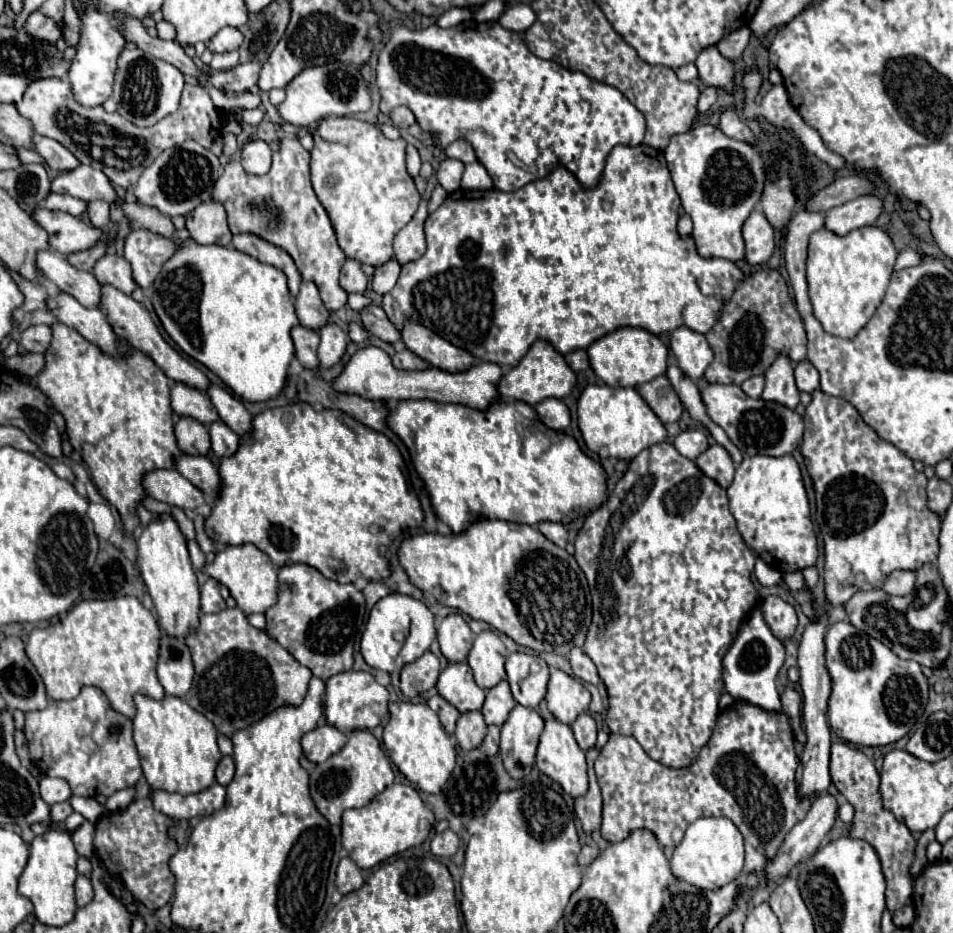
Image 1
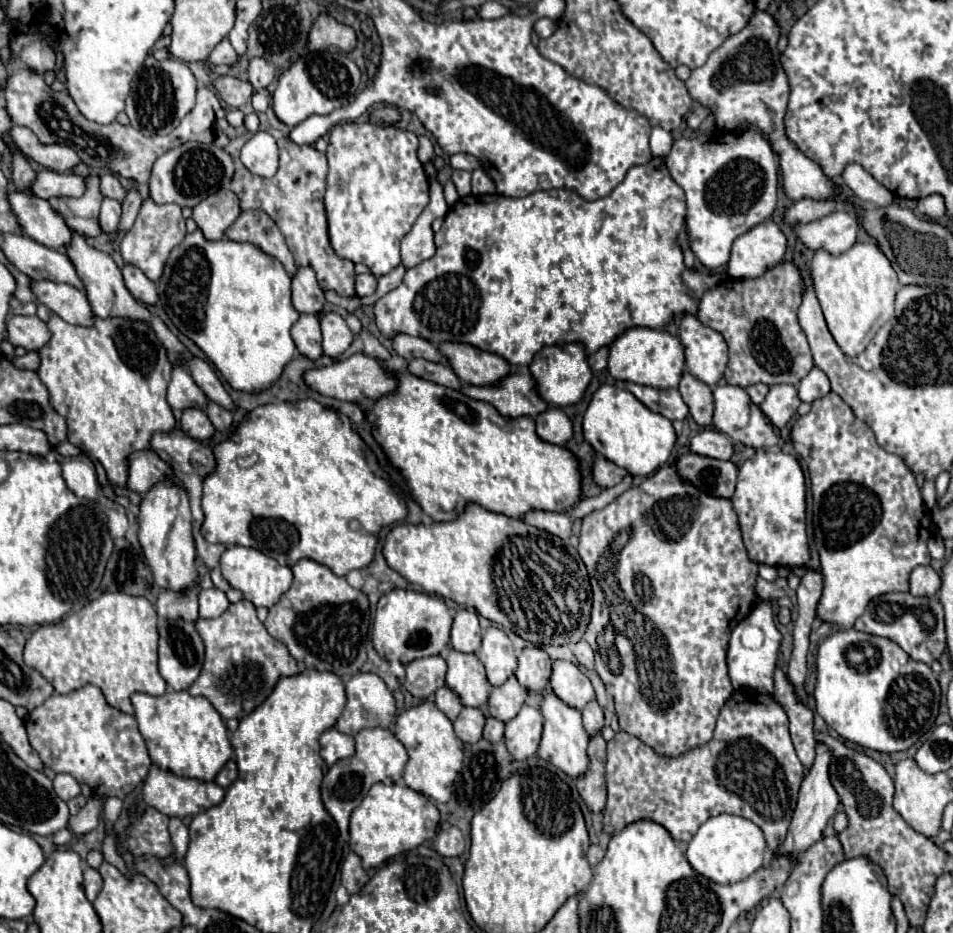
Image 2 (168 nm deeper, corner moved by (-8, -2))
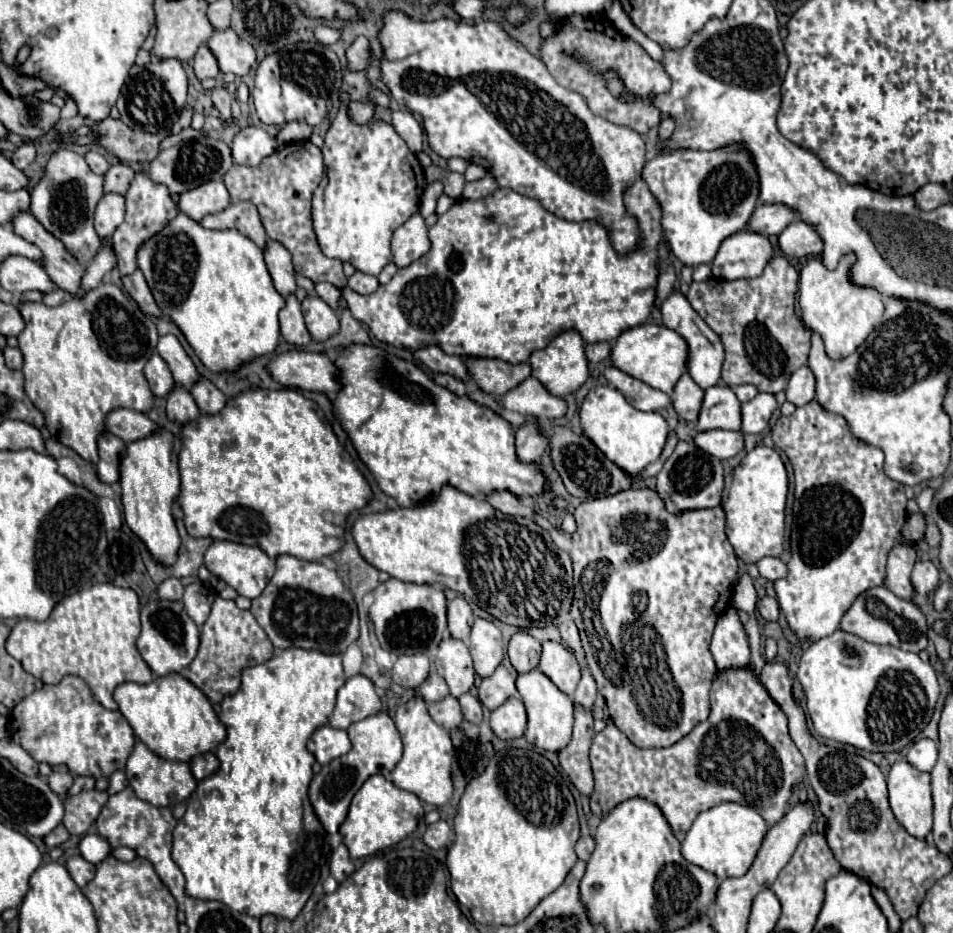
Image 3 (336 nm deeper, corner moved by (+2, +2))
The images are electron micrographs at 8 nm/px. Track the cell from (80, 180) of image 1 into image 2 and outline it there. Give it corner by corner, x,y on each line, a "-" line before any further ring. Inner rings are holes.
41,170
37,174
37,182
33,184
33,194
39,198
53,198
53,196
65,196
65,198
79,198
87,190
85,178
77,174
57,174
53,170

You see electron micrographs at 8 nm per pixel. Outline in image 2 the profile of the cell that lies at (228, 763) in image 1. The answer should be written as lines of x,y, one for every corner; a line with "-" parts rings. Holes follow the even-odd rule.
229,760
229,762
221,768
221,772
217,774
215,782
217,782
221,788
227,788
227,786
231,786
231,784
235,782
235,778
237,778
237,764
235,764
233,760

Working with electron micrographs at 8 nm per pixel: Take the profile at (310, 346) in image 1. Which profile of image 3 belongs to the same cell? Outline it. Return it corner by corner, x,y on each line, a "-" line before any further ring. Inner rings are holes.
295,294
287,296
287,304
285,308
279,312
279,324
281,324
281,336
297,346
303,348
311,342
311,334
303,322
303,314
301,314
301,304
295,298

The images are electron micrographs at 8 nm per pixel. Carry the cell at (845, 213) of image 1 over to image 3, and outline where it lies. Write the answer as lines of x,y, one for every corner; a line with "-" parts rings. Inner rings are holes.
793,220
781,234
779,234
779,246
783,256
791,258
817,258
823,250
819,234
813,230
813,226
805,224
803,220

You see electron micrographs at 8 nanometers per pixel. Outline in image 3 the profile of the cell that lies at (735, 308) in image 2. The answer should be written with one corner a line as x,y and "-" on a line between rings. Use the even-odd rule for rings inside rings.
775,256
769,260
765,272
759,278
753,280
717,280
709,278
705,282
693,282
687,300
693,306
693,310
721,336
725,344
725,362
721,378
727,386
739,386
739,384
753,384
759,392
777,394
785,390
789,376
807,364
809,348
811,348
811,332
801,324
799,316
795,316
795,294
797,294
797,282
799,274
789,264
785,256

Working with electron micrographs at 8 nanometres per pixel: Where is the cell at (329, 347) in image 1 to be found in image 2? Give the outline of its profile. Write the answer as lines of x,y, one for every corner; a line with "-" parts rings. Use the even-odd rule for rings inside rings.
335,312
319,314
321,332
323,332
323,354
329,358
341,356
353,342
353,332
345,324
345,320

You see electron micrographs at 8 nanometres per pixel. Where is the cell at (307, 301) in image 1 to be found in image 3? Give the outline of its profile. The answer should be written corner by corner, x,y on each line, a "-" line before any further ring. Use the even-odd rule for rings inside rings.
267,238
263,256
265,256
265,264
275,282
277,292
281,296
293,294
297,290
297,284
295,284
295,268
291,262
291,254
287,254
283,244

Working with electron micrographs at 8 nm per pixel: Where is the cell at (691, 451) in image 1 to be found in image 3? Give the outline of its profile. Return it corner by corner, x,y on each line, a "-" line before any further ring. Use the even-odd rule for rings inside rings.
709,430
709,432
699,432
695,438
695,444
705,450
707,454
715,458
733,458
745,448
743,432
733,432
733,430

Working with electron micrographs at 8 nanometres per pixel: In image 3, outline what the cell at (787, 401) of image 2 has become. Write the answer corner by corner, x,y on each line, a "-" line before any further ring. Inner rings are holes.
759,392
751,402
741,406
741,432
759,434
769,426
771,414
777,408
777,400
773,394

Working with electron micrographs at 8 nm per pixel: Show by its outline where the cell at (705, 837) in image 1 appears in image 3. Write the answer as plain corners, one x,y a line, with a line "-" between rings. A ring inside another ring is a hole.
721,802
697,816
681,844
681,852
691,864
701,866
703,870
715,874
719,880
743,876
751,868
767,830
769,824
761,818
761,814
753,806

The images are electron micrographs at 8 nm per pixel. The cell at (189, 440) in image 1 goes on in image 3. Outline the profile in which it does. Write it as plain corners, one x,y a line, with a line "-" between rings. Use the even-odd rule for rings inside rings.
175,386
167,394
167,418
171,422
189,422
191,418
199,418
199,408
189,390
183,386

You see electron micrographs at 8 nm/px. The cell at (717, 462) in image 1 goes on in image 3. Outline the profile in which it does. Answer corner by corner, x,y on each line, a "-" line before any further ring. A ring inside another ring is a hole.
679,442
673,454
665,460
663,470
657,474
657,494
665,502
671,514
683,514
687,510
715,508
721,504
723,494
723,466
721,460
703,452
691,442

